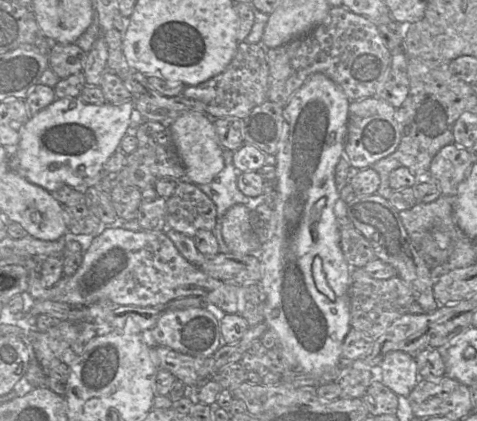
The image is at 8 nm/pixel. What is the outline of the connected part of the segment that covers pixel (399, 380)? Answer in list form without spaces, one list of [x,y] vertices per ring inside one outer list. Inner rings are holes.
[[[391,351],[380,363],[381,382],[395,394],[407,397],[419,380],[414,356],[403,351]]]

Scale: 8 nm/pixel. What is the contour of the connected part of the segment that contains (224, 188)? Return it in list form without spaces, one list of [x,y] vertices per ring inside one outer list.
[[[223,149],[225,167],[214,180],[198,187],[213,201],[217,210],[217,223],[211,231],[219,245],[219,252],[228,254],[229,248],[224,242],[221,233],[221,220],[226,212],[236,204],[242,204],[253,211],[257,206],[257,199],[244,195],[238,188],[239,172],[233,164],[234,152]]]

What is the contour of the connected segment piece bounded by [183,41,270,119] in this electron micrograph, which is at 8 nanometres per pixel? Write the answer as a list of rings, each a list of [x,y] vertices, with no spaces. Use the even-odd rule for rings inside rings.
[[[240,42],[233,60],[225,71],[199,85],[186,86],[183,95],[202,102],[205,114],[212,119],[246,118],[256,106],[268,101],[270,74],[266,50],[262,44]]]

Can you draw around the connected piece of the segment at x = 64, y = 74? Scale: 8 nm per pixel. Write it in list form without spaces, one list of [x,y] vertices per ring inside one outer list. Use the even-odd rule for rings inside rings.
[[[52,43],[49,67],[60,79],[65,79],[83,71],[86,58],[87,53],[75,44]]]

